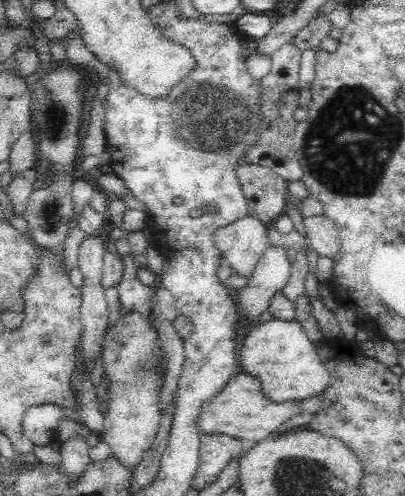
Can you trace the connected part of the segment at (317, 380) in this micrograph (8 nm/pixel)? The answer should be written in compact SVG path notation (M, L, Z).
M273 317L266 322L258 322L246 335L239 360L241 371L258 378L266 396L278 403L318 395L329 382L329 371L317 353L317 347L296 319L288 321Z

